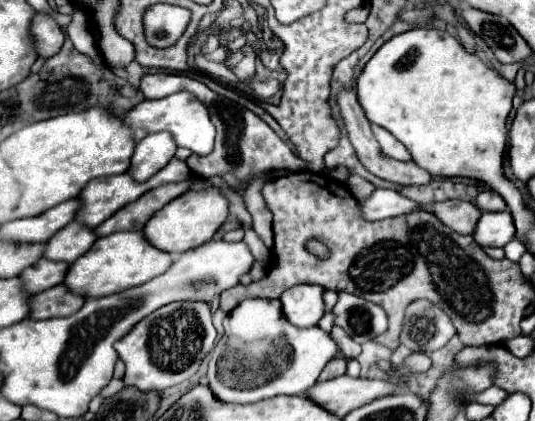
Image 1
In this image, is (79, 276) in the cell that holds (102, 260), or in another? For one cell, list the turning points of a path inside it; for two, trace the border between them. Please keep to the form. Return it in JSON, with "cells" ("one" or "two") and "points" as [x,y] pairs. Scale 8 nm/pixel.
{"cells":"one","points":[[90,270]]}

